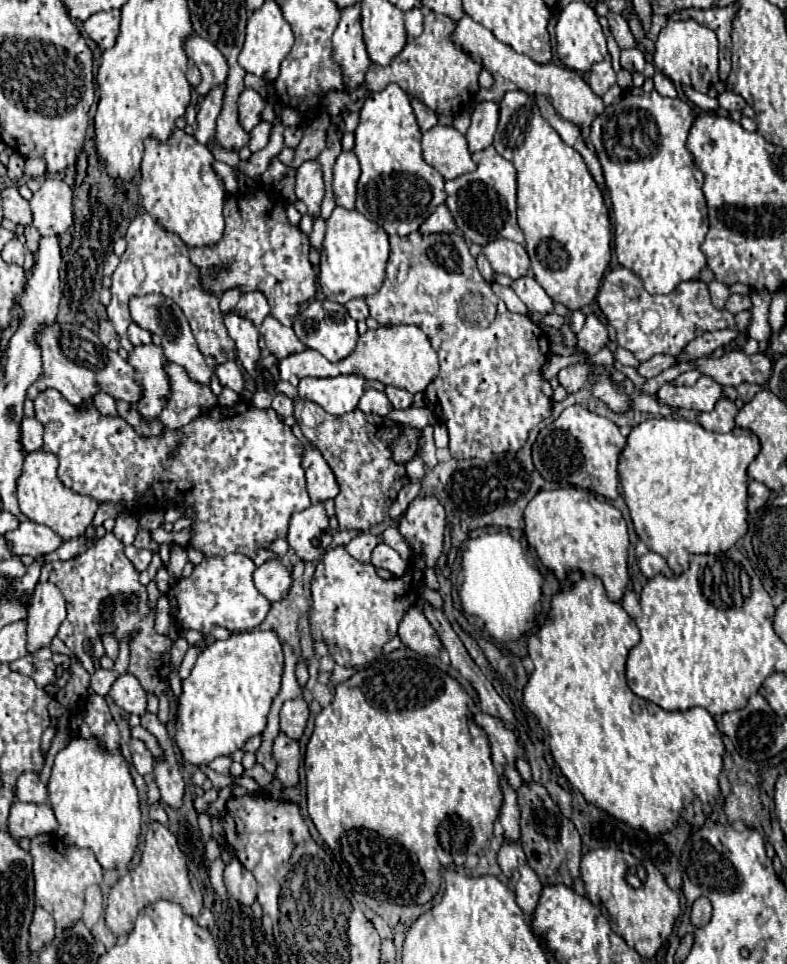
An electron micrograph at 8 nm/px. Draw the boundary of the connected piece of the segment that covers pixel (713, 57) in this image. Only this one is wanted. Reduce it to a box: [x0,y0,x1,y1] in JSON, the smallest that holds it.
[654,16,718,94]

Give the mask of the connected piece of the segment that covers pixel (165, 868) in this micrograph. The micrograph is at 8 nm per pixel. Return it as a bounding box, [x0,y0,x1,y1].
[106,822,202,936]

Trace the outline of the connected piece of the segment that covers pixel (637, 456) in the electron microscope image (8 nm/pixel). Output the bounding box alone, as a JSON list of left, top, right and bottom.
[620,418,760,575]

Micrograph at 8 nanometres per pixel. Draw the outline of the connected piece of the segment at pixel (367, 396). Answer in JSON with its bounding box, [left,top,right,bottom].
[358,388,394,416]

